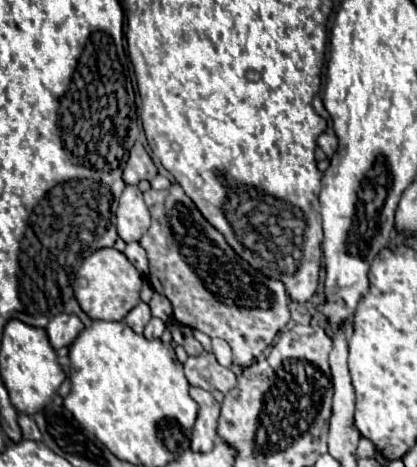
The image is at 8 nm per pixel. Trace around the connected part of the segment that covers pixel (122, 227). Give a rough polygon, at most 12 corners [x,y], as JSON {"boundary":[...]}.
{"boundary":[[125,186],[117,232],[135,242],[147,232],[149,210],[137,186]]}

